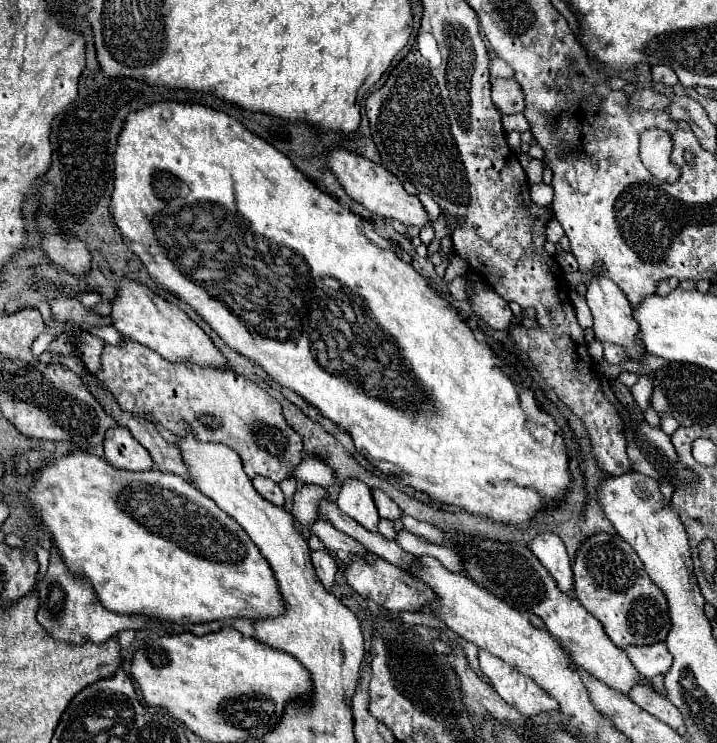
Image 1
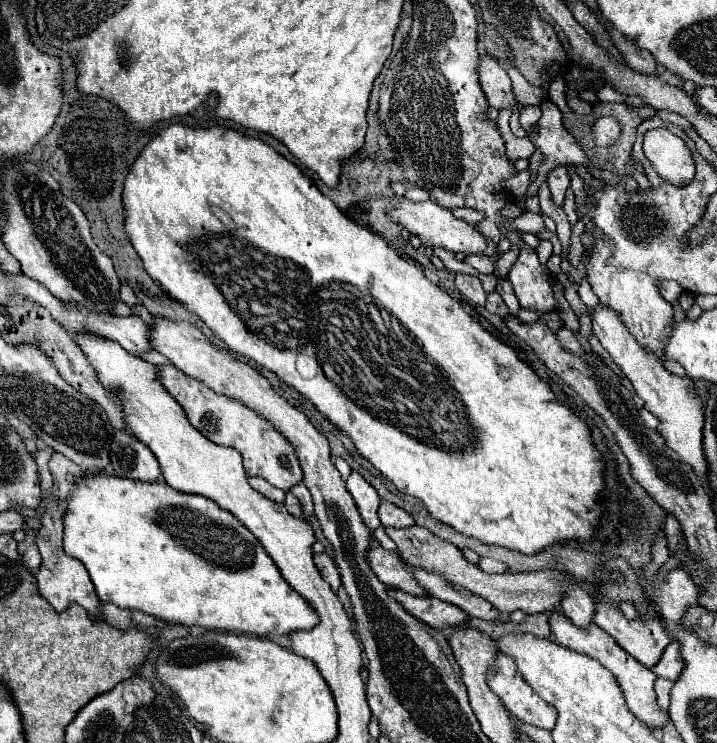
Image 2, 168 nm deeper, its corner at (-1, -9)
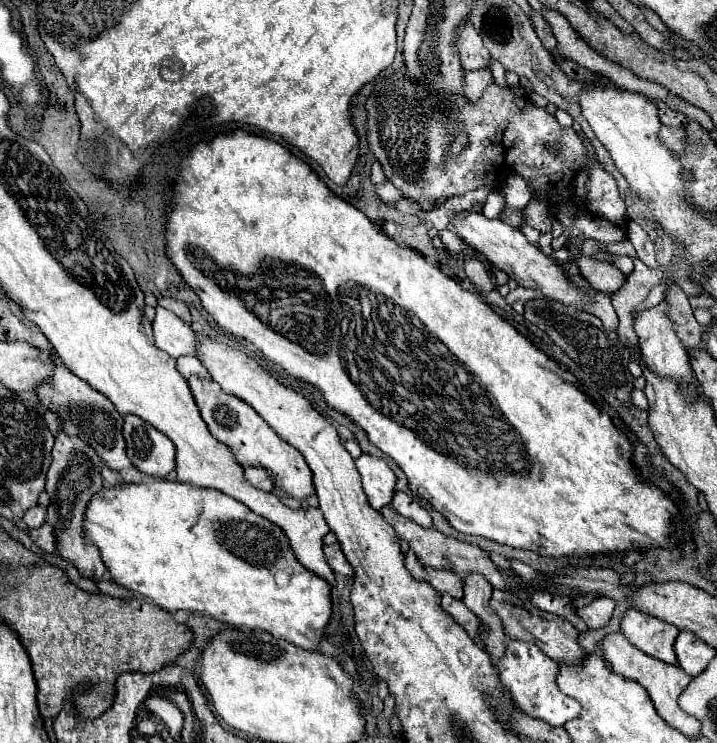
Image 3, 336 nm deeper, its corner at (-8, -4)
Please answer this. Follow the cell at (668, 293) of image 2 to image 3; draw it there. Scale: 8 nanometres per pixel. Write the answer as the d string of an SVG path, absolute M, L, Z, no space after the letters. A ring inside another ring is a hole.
M634 221L628 223L628 241L634 245L638 259L640 259L646 267L658 267L652 239L650 239L650 237L642 231L642 227L640 227L638 223L634 223Z

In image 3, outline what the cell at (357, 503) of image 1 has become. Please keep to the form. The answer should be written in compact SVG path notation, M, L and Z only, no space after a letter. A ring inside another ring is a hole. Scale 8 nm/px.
M360 455L356 459L356 469L362 477L362 487L364 493L368 495L372 509L380 511L382 507L386 507L394 495L394 483L396 483L396 477L388 467L388 463L378 457Z

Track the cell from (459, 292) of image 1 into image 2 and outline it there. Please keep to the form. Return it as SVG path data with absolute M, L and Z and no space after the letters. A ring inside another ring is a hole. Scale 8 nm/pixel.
M457 274L455 276L455 286L459 290L459 294L469 300L475 302L479 306L485 306L485 290L481 286L481 280L471 276L471 274Z

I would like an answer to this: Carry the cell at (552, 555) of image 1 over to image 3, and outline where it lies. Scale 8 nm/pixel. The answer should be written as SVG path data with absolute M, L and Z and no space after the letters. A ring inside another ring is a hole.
M600 597L600 599L594 599L592 603L580 607L578 615L590 629L600 629L610 621L610 617L614 613L614 605L616 603L612 599L602 599Z

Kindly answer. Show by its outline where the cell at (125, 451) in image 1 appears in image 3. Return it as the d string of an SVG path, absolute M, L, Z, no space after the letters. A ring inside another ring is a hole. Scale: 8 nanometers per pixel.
M136 415L124 417L122 435L126 439L128 459L140 473L150 477L166 477L174 471L174 445L166 435Z

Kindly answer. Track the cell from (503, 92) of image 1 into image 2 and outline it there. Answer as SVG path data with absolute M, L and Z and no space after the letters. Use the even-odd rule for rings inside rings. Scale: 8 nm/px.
M481 54L477 74L489 106L499 110L499 108L511 108L511 104L517 102L511 92L511 80L507 76L507 70L497 60Z

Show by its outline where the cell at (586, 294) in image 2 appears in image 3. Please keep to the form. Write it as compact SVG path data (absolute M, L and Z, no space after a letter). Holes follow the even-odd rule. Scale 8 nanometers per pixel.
M578 257L576 265L580 269L580 275L596 291L616 293L624 283L624 273L618 267L614 267L612 263L590 259L590 257Z

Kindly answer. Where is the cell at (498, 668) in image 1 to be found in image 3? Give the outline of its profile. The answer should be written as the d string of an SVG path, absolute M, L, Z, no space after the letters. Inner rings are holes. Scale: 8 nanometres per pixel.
M508 641L508 651L504 659L498 661L498 677L502 683L502 689L510 695L514 707L518 707L522 713L542 719L554 727L564 725L570 719L576 719L580 715L580 705L558 691L556 687L556 673L558 673L558 663L546 657L534 643L522 643L522 641Z

